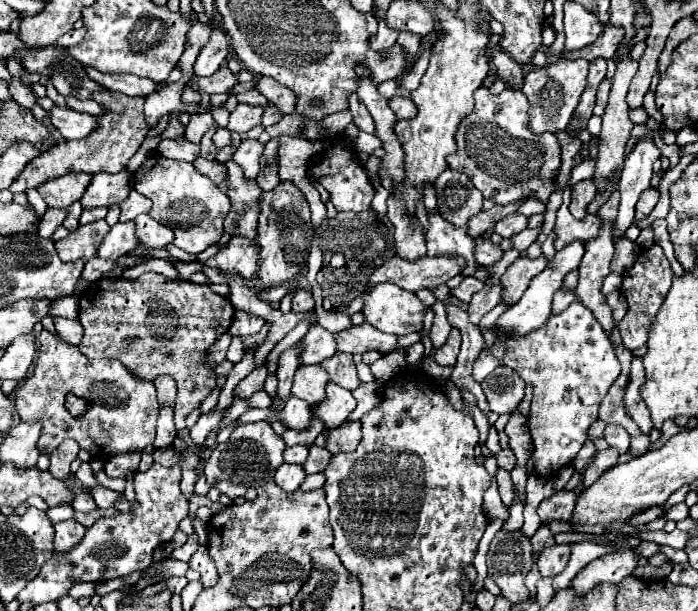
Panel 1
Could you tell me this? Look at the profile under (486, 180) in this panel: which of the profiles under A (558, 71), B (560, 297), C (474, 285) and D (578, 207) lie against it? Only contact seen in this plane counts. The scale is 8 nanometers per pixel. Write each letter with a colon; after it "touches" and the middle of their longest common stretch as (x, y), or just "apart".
A: touches (529, 117)
B: apart
C: apart
D: apart

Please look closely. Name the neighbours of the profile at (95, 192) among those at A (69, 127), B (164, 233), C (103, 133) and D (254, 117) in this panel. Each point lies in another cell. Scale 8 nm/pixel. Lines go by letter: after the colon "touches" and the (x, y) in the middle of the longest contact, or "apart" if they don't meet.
A: apart
B: apart
C: touches (108, 172)
D: apart

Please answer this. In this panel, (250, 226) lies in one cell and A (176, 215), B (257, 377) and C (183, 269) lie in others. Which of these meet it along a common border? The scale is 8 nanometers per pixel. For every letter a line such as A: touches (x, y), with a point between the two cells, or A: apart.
A: touches (227, 213)
B: apart
C: apart

